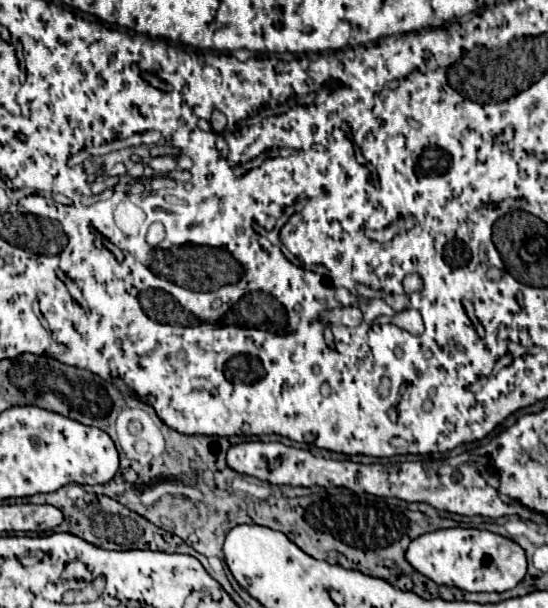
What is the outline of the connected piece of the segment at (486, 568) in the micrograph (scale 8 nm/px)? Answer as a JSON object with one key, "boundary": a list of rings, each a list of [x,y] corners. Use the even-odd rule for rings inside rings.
{"boundary":[[[439,529],[425,533],[411,541],[405,559],[425,577],[433,579],[437,585],[449,585],[463,591],[509,591],[527,573],[525,551],[511,539],[501,535],[479,531],[479,529]]]}

